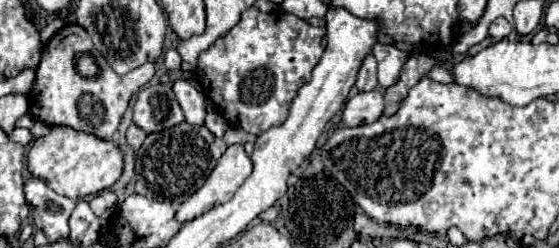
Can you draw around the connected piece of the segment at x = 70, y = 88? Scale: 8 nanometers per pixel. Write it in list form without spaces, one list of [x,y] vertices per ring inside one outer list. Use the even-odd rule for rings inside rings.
[[[70,24],[58,30],[42,52],[42,62],[36,70],[34,86],[28,92],[30,114],[34,120],[46,126],[70,126],[78,132],[88,132],[100,140],[112,140],[132,94],[138,92],[152,76],[154,76],[152,62],[144,62],[142,66],[126,72],[124,76],[116,74],[94,48],[88,32],[78,24]],[[80,54],[90,54],[96,58],[100,66],[100,74],[96,78],[84,78],[76,72],[76,58]]]

